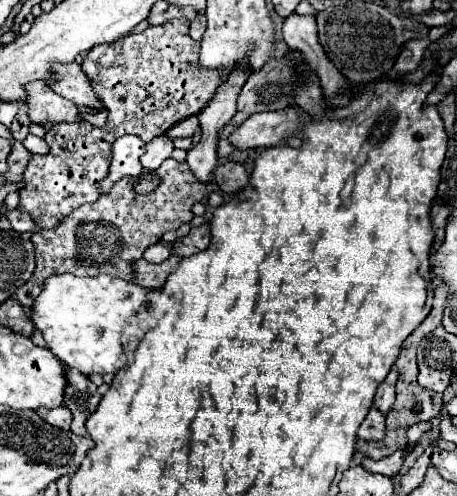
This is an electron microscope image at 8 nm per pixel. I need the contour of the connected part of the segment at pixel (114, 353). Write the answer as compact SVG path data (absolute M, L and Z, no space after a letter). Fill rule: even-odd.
M71 273L51 275L31 307L29 319L43 333L47 349L67 367L83 375L117 373L121 361L121 325L147 305L149 291L111 275L75 277Z

